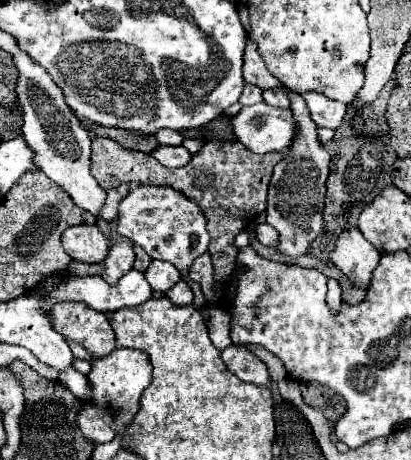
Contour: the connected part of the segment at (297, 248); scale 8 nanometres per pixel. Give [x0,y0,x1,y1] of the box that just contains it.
[266,93,330,259]

